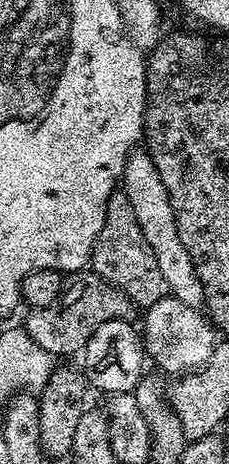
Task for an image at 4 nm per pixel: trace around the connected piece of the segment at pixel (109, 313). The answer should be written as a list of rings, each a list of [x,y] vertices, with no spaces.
[[[93,270],[79,271],[70,281],[65,285],[58,301],[42,309],[33,309],[24,322],[24,329],[32,336],[32,340],[55,358],[79,355],[86,349],[92,332],[100,324],[108,323],[109,320],[133,323],[137,319],[138,308],[134,302],[128,300],[118,289],[107,284]]]

